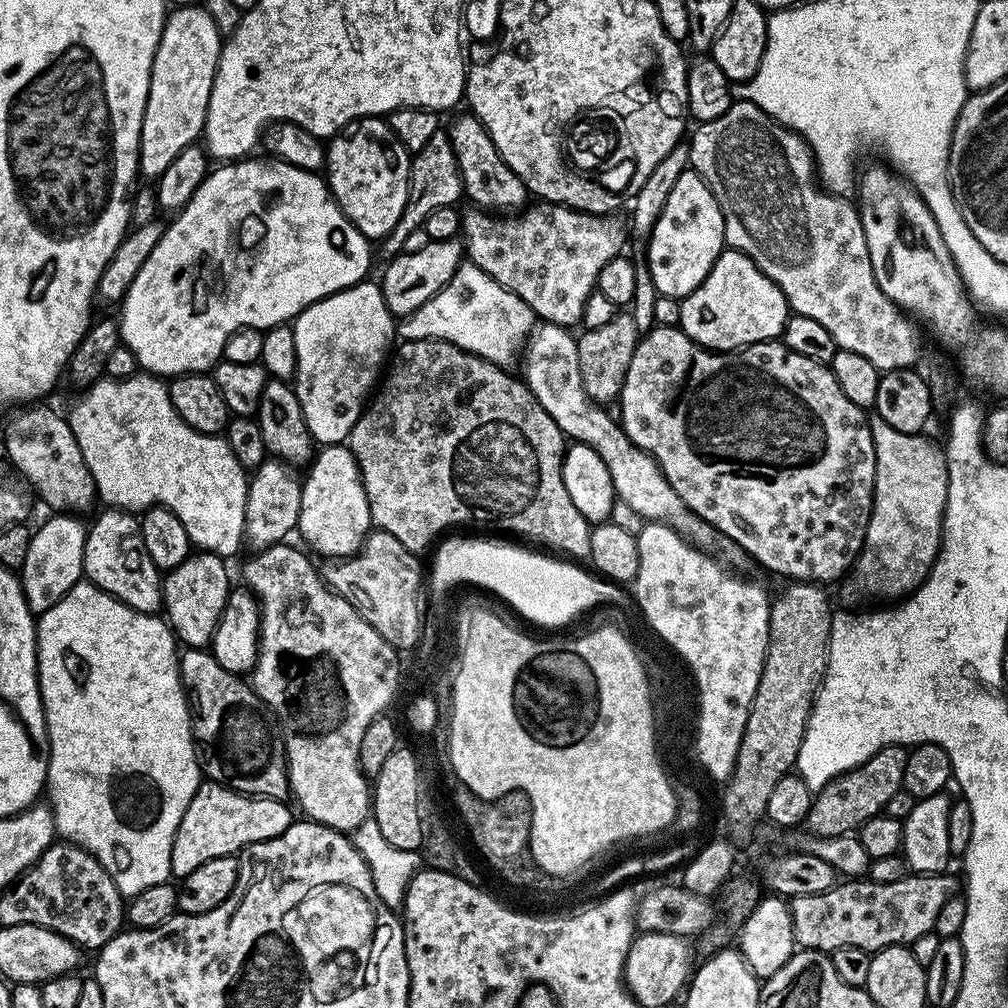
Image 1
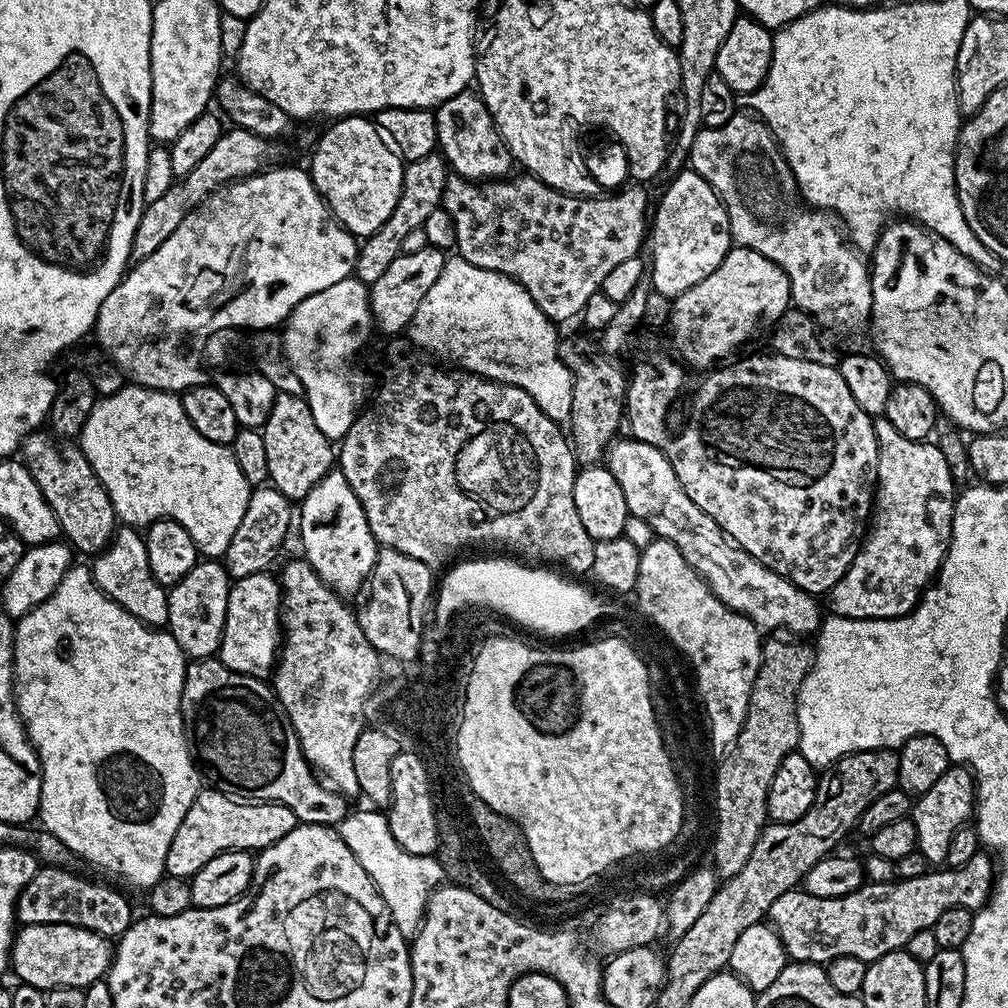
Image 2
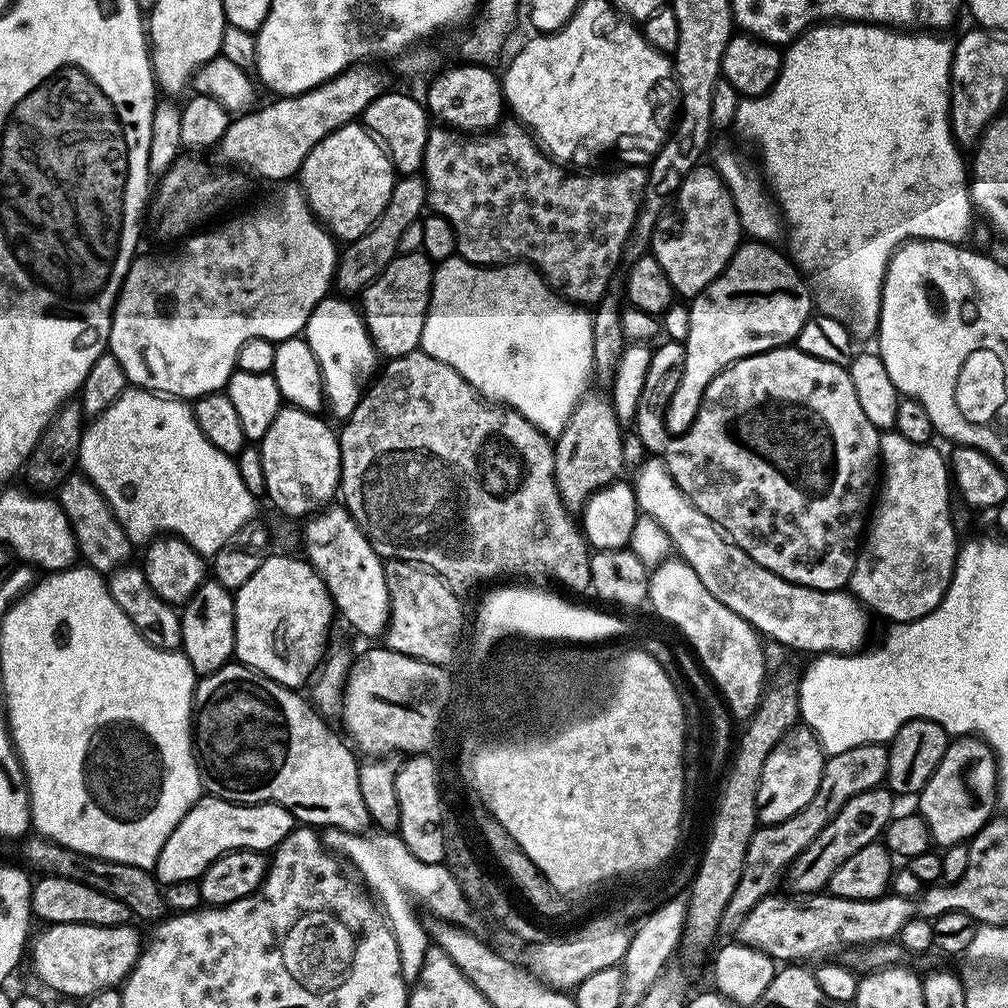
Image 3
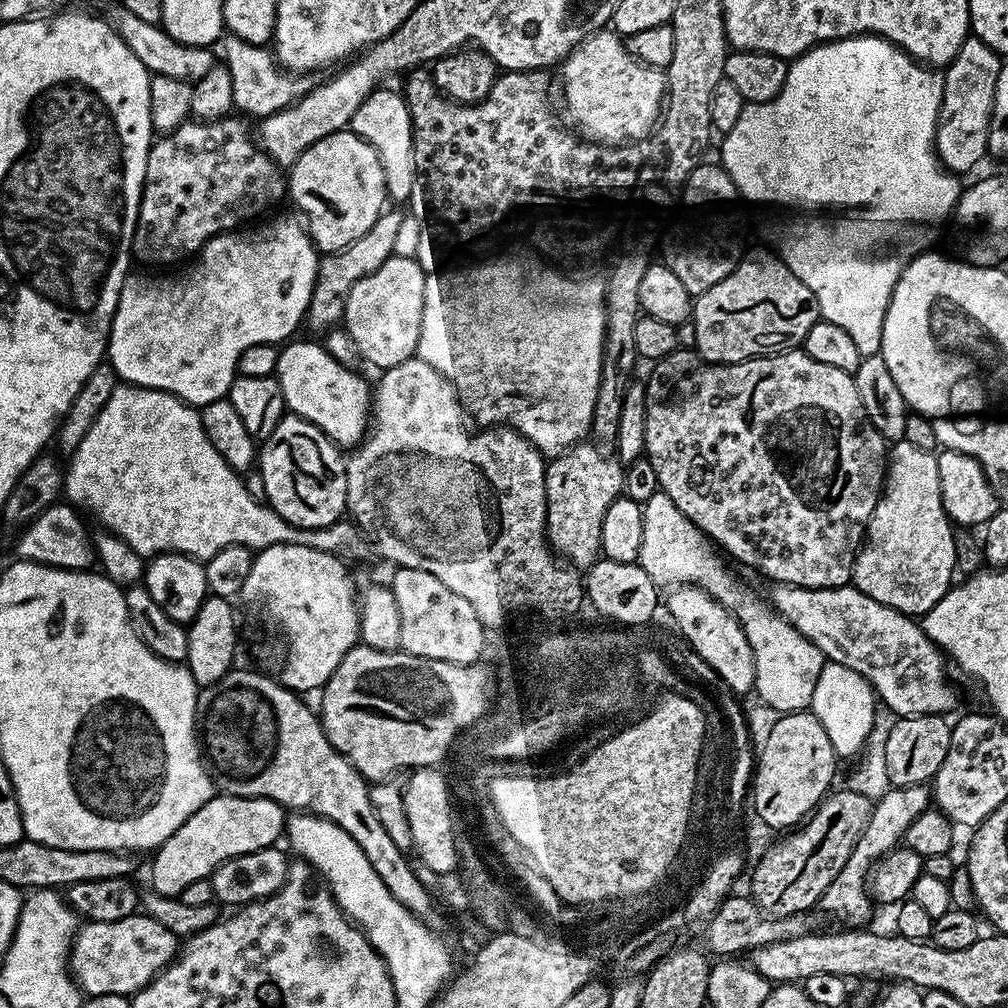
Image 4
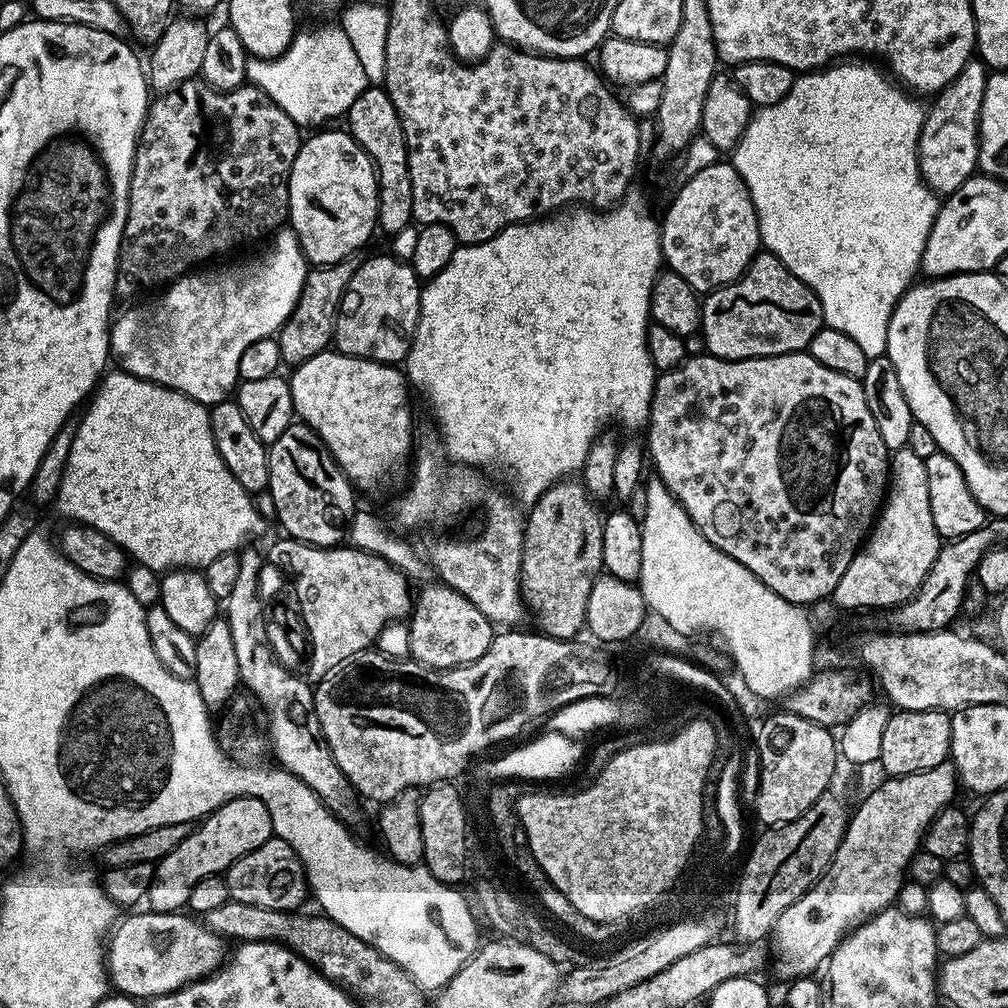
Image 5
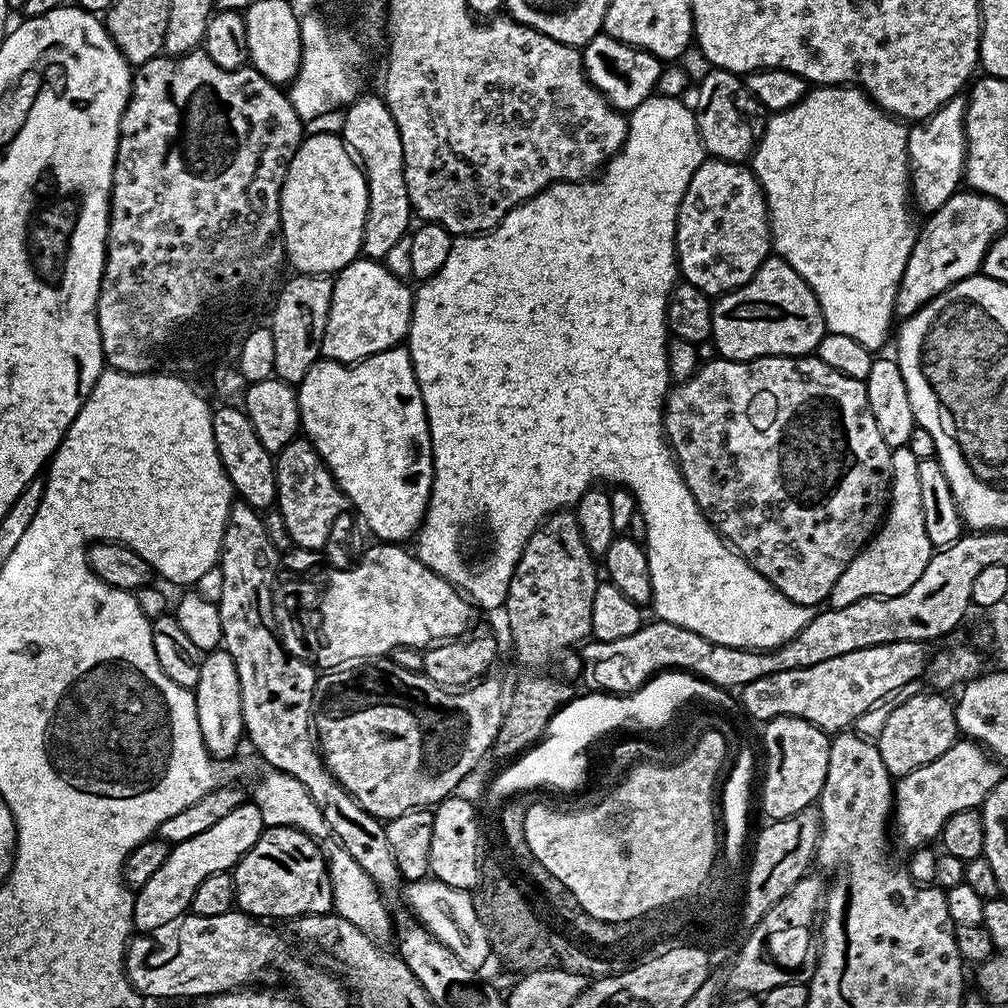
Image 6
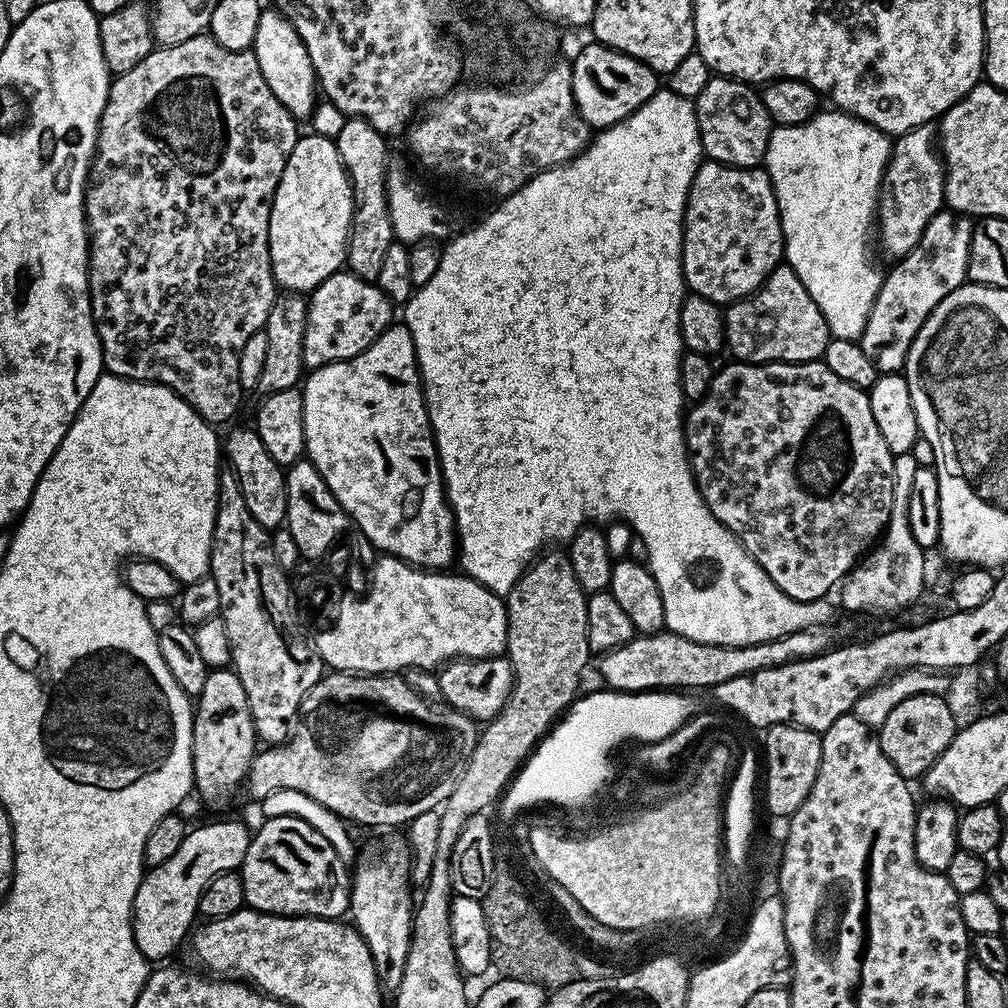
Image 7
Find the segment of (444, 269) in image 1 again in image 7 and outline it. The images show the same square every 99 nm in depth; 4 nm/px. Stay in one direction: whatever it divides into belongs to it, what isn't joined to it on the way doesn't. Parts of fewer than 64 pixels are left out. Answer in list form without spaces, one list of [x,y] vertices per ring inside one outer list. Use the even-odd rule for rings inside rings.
[[[347,270],[330,274],[326,282],[322,282],[310,293],[308,317],[306,318],[306,338],[302,342],[305,369],[321,368],[339,360],[349,360],[362,354],[393,323],[394,305],[382,294],[382,290],[371,280],[363,280]]]

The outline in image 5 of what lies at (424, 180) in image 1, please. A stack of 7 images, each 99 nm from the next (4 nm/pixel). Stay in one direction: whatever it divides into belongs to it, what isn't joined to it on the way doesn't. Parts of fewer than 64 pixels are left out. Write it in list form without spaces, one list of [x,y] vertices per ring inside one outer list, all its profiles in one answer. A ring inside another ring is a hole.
[[[356,258],[340,260],[337,264],[321,264],[309,267],[302,294],[286,322],[278,333],[282,361],[285,365],[295,366],[314,358],[314,354],[325,351],[333,343],[336,331],[336,315],[340,313],[340,299],[344,288],[354,278],[361,261]]]

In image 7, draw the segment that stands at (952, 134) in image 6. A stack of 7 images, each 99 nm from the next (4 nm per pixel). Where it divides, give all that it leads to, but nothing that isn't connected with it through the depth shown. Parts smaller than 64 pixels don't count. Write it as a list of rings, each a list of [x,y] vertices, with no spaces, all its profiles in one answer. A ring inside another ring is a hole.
[[[935,123],[923,124],[895,137],[878,205],[878,248],[892,256],[893,261],[903,260],[914,246],[918,246],[930,218],[945,207],[946,165],[937,148],[938,128]]]

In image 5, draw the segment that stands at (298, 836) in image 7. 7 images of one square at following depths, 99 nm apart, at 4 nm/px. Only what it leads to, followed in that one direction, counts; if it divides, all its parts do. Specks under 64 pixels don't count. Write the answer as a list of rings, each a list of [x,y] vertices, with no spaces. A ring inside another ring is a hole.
[[[275,838],[266,841],[258,850],[246,854],[236,860],[226,873],[229,897],[238,902],[246,902],[246,906],[262,906],[266,910],[290,912],[299,909],[304,895],[310,889],[304,874],[304,863],[298,854],[286,842]]]

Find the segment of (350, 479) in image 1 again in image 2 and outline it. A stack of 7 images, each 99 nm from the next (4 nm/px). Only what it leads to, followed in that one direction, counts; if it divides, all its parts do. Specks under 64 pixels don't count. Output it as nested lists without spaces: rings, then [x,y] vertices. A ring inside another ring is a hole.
[[[340,471],[327,472],[318,486],[306,494],[298,508],[298,524],[299,520],[303,559],[308,561],[322,582],[344,598],[349,598],[369,583],[376,565],[378,545],[366,522],[362,502],[358,502],[354,490],[350,490],[350,482],[346,482]]]

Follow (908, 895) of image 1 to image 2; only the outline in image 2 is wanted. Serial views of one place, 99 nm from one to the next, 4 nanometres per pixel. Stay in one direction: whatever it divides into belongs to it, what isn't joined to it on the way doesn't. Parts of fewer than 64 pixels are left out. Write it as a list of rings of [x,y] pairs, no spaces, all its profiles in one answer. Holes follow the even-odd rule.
[[[978,854],[961,868],[940,871],[944,872],[938,873],[936,880],[916,877],[909,880],[896,878],[888,884],[866,882],[858,890],[854,890],[854,894],[846,894],[842,898],[814,898],[814,894],[806,894],[802,890],[785,892],[770,906],[766,920],[778,934],[789,961],[821,966],[827,966],[834,958],[858,958],[871,962],[891,952],[907,949],[910,938],[914,938],[918,930],[932,929],[934,922],[938,922],[938,917],[946,914],[946,910],[979,910],[987,904],[994,883],[994,864],[987,855]]]

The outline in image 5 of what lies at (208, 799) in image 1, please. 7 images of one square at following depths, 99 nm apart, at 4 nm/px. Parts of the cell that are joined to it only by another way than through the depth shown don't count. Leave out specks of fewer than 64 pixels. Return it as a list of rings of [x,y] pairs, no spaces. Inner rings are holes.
[[[237,796],[228,800],[221,808],[215,808],[209,816],[193,827],[188,837],[166,854],[156,864],[156,873],[148,891],[147,907],[154,912],[179,912],[194,890],[194,882],[207,876],[218,876],[227,873],[230,865],[241,860],[246,854],[258,850],[266,841],[273,839],[270,810],[258,798]]]

